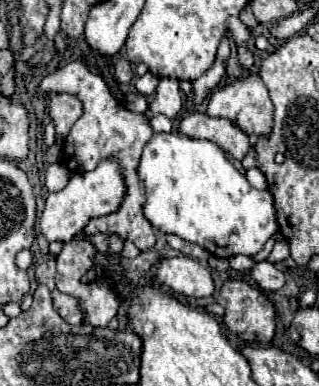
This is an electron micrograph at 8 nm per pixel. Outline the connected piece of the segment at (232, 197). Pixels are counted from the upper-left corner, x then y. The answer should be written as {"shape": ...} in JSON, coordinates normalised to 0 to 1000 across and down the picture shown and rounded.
{"shape":[[[489,345],[451,376],[426,443],[458,495],[445,547],[451,562],[476,578],[476,588],[520,609],[545,604],[596,630],[621,630],[677,666],[715,671],[746,655],[796,661],[871,598],[853,500],[840,490],[796,490],[771,469],[771,459],[708,412],[708,396],[665,365],[596,360],[564,345]]]}

